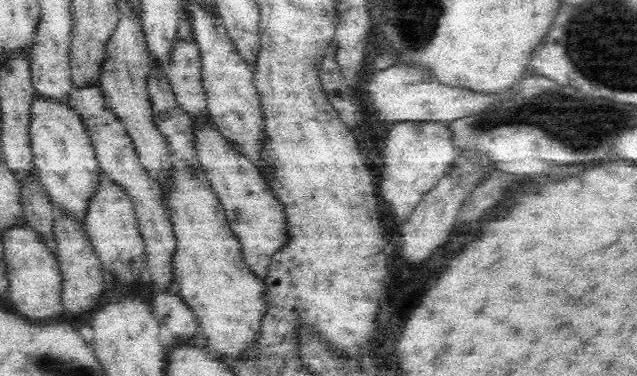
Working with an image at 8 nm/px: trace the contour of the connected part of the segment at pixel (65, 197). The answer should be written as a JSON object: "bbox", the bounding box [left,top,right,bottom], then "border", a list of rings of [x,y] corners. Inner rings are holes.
{"bbox":[27,90,97,214],"border":[[[35,90],[27,108],[27,140],[31,153],[31,167],[38,174],[51,201],[68,206],[83,214],[85,199],[95,184],[97,159],[83,130],[77,113],[58,97]]]}

